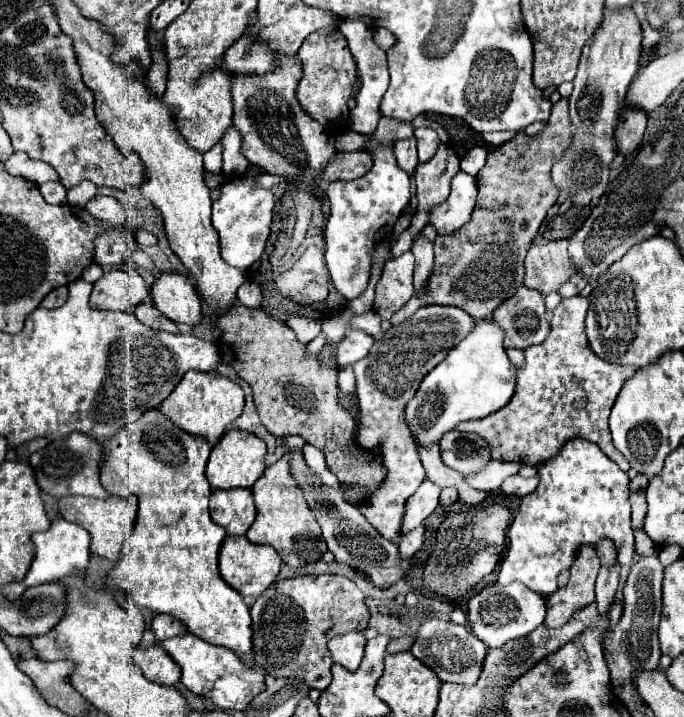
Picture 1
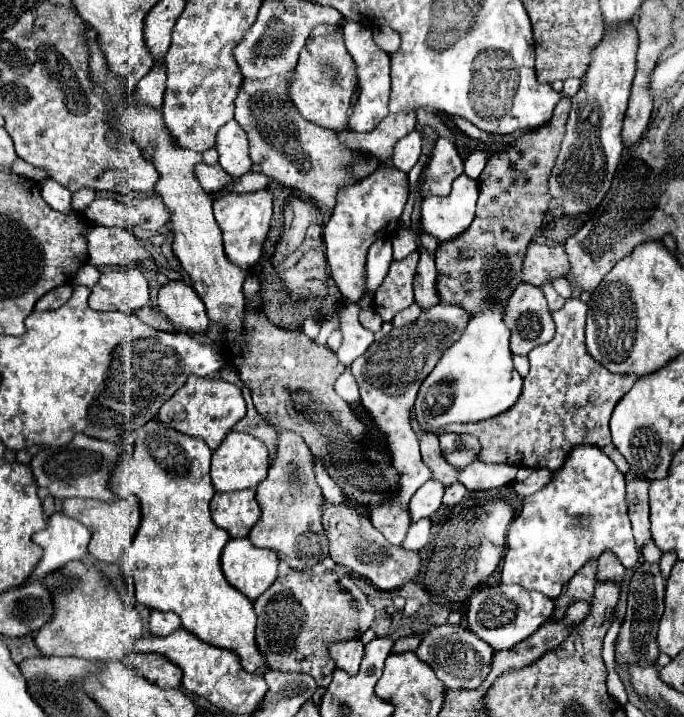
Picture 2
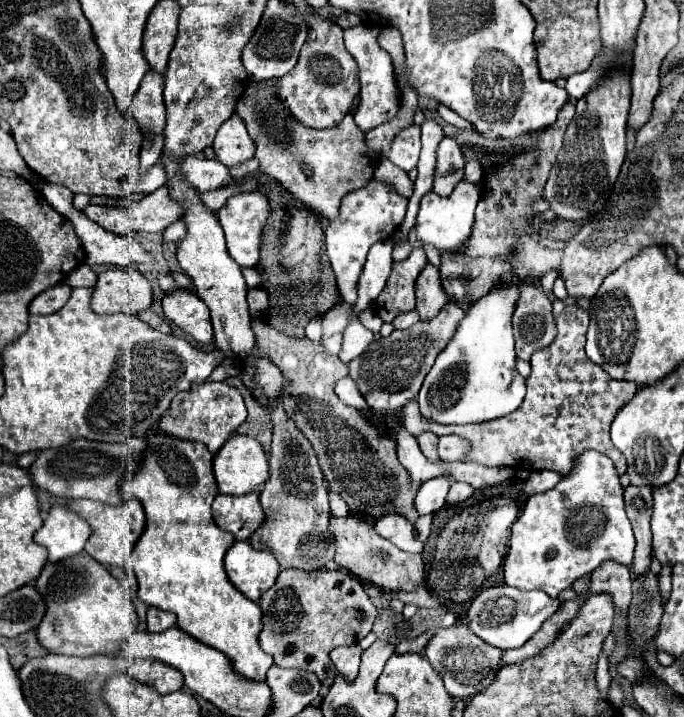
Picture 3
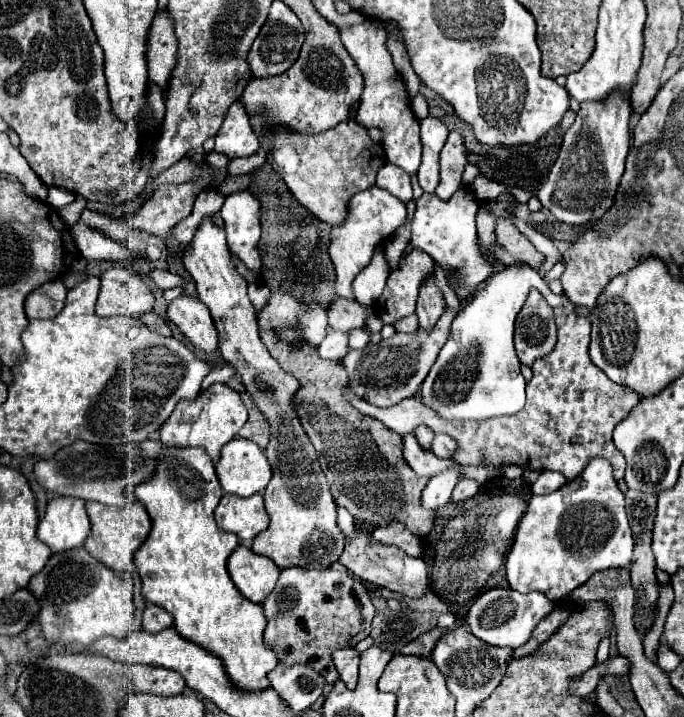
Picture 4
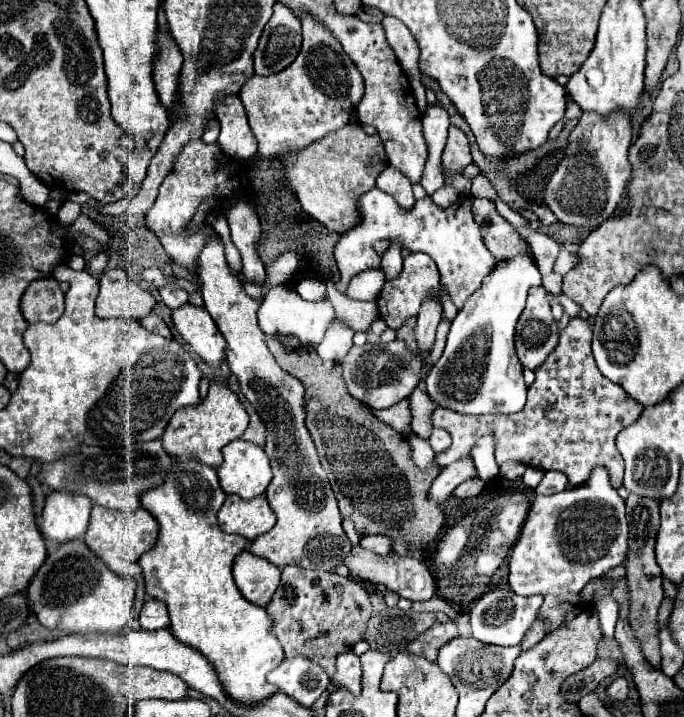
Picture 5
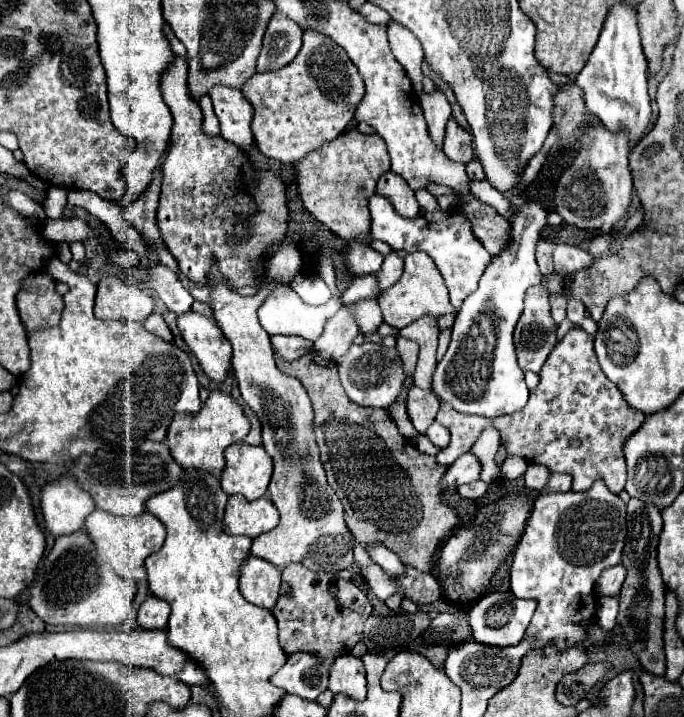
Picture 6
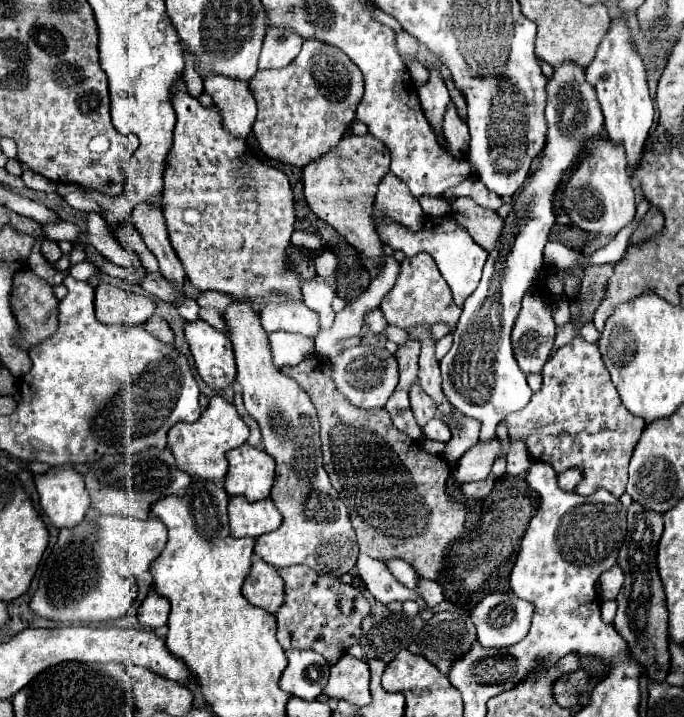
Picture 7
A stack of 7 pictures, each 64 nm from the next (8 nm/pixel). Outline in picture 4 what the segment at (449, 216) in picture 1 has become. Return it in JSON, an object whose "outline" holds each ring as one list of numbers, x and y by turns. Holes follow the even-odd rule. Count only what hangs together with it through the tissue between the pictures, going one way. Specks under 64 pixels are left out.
{"outline":[[462,186,450,200,442,200,436,194,422,194,416,200,416,212,412,220,412,238,410,238,412,244,428,252,444,270,446,268,460,270,460,288,454,290,460,300,468,298,494,272,494,260,488,260,478,252,476,220,474,220,478,208,480,208,478,198,470,192,470,188]]}

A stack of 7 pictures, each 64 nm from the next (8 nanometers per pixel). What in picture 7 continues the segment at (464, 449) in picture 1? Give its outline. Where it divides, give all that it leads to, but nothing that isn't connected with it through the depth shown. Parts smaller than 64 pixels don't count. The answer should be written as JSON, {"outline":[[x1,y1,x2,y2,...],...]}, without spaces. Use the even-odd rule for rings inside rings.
{"outline":[[434,418,434,420,430,420,424,428,422,428,422,432,424,432,424,436,426,438,430,438,430,440,436,440,436,442,448,442,450,440,450,428,440,420,440,418]]}

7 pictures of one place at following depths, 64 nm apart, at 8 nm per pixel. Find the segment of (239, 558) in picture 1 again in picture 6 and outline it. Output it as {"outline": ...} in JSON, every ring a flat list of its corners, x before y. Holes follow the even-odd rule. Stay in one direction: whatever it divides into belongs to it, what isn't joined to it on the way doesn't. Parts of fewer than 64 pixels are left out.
{"outline":[[248,556,240,568,240,594,266,610,272,610,278,600,280,590,280,570,262,560]]}

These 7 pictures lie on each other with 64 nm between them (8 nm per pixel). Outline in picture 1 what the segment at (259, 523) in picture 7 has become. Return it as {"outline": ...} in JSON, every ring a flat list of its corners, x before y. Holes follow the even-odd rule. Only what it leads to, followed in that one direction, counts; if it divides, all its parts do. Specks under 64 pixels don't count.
{"outline":[[248,488,212,490,210,516,216,524,226,528,228,534,242,536,256,518,252,492]]}

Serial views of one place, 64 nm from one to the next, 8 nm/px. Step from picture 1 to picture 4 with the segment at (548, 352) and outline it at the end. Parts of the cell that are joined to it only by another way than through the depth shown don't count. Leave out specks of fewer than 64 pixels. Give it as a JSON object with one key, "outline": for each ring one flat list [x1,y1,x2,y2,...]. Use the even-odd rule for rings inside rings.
{"outline":[[574,310,568,312,566,322,558,326,558,342,554,350,532,364,534,376,526,384,526,406,514,416,488,418,480,422,446,422,434,410,422,406,416,398,406,398,392,408,378,408,358,398,350,384,342,388,342,394,362,414,380,420,400,436,414,432,418,424,426,424,436,434,442,432,452,436,458,442,458,450,452,460,460,464,490,464,494,468,516,464,538,472,556,470,568,480,574,480,580,476,590,458,600,456,612,462,614,478,620,480,624,478,626,460,612,442,612,430,638,404,640,396,630,392,630,388,614,384,600,368,594,368,588,358,588,342,590,320]]}

